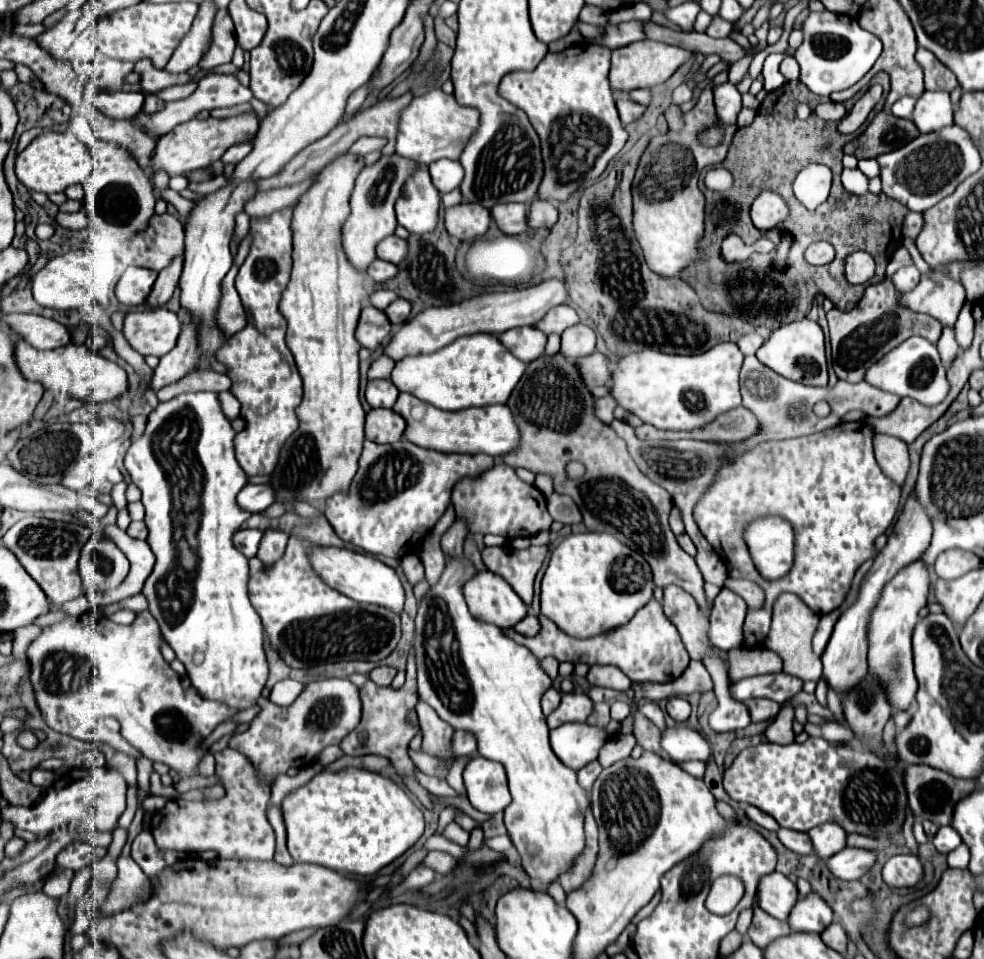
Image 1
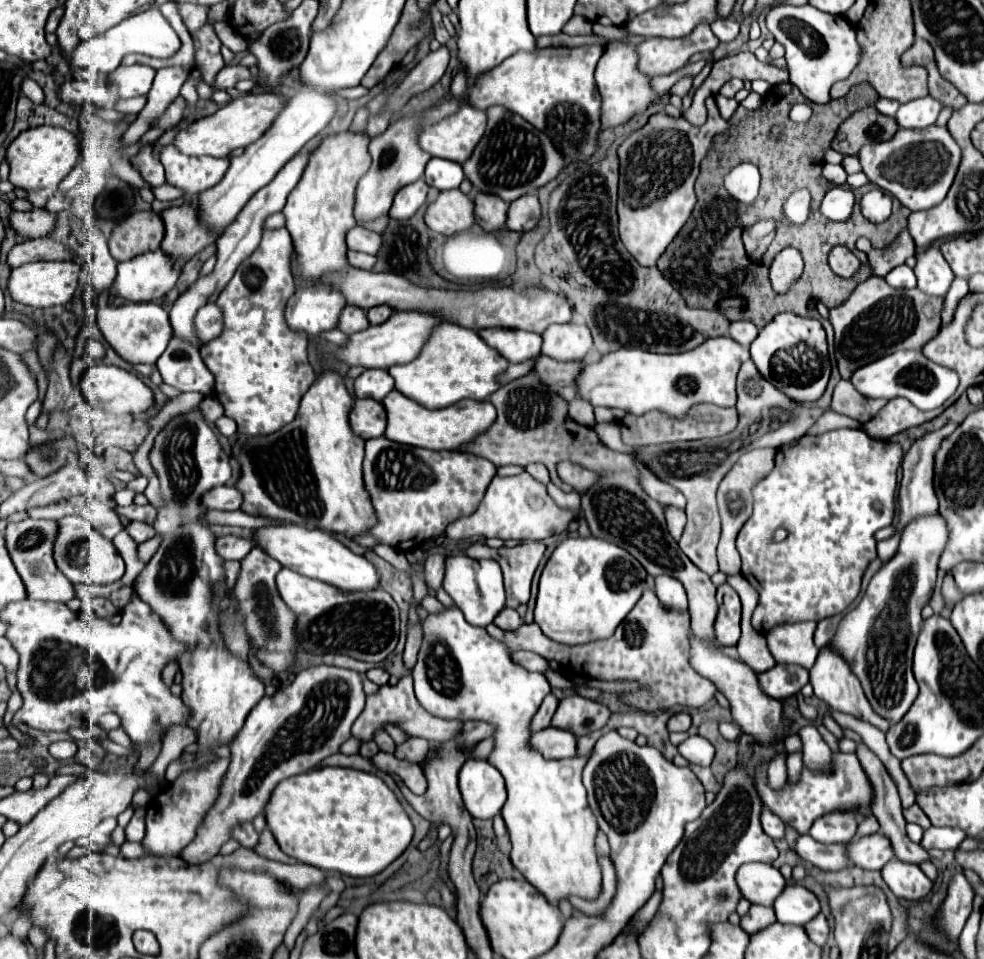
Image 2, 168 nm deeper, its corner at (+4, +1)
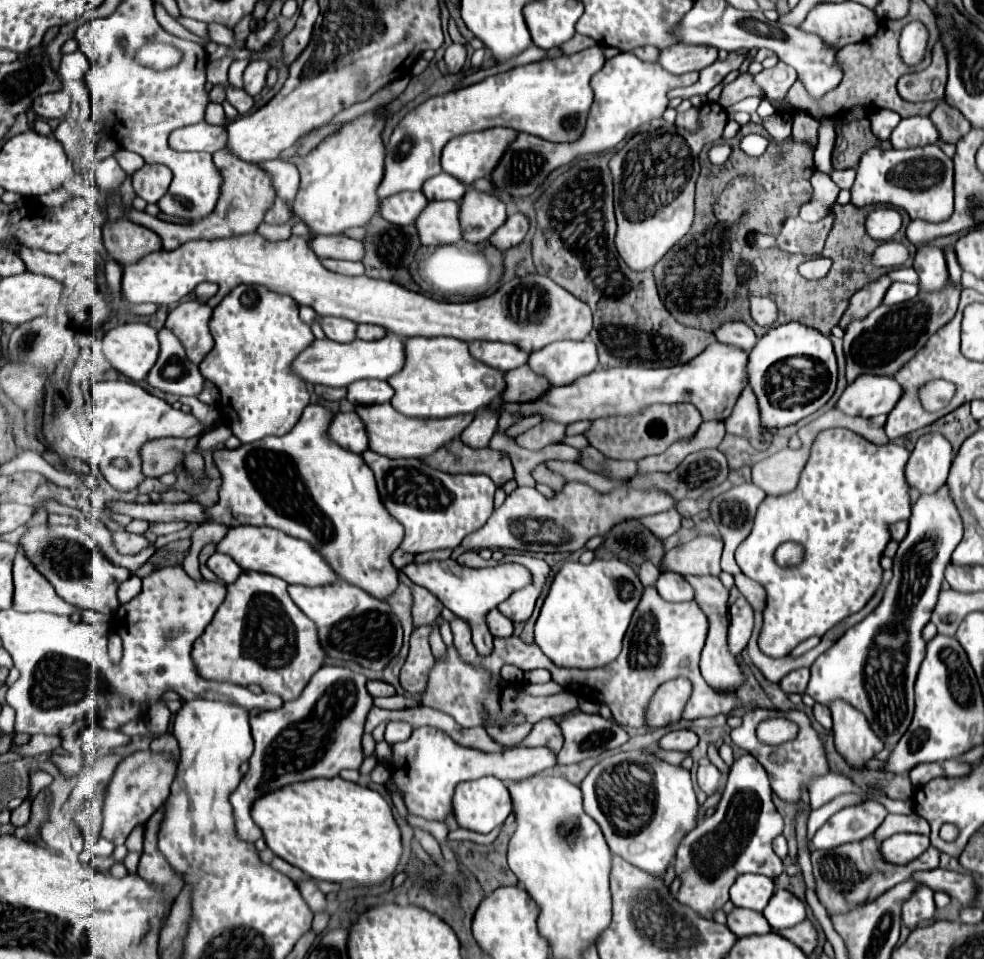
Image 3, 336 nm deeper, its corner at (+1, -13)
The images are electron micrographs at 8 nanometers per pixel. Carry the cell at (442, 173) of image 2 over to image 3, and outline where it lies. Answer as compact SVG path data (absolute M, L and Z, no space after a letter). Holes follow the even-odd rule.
M440 172L438 176L428 178L424 182L422 192L428 200L456 200L458 202L466 194L466 186L458 178L446 172Z

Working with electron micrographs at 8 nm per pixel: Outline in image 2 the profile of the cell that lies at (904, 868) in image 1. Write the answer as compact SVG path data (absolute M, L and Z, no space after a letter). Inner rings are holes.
M897 858L885 864L885 868L881 870L881 876L891 888L891 892L901 900L921 900L933 888L931 880L921 872L919 866L901 862Z

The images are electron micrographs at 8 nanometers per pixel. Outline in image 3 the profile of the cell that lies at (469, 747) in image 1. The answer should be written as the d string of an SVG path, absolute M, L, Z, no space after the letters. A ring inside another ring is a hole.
M520 724L520 726L504 726L504 728L494 728L494 726L488 726L486 728L486 732L488 732L488 736L494 740L494 742L498 742L498 744L502 744L502 746L506 746L506 748L510 748L510 746L514 746L514 744L518 744L528 732L530 732L530 728L532 728L532 724Z

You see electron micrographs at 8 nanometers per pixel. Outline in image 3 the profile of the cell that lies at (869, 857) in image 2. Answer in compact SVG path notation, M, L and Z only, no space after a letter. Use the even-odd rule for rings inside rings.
M894 834L880 844L880 856L894 866L906 866L930 846L928 836L920 834Z

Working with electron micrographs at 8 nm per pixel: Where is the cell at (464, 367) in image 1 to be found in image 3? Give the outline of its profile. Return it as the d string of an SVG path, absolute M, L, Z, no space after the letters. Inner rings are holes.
M408 338L406 340L406 366L402 374L388 378L388 384L394 388L392 406L414 418L448 418L456 414L474 414L478 408L484 408L498 400L504 390L504 372L476 360L468 344L456 338Z

